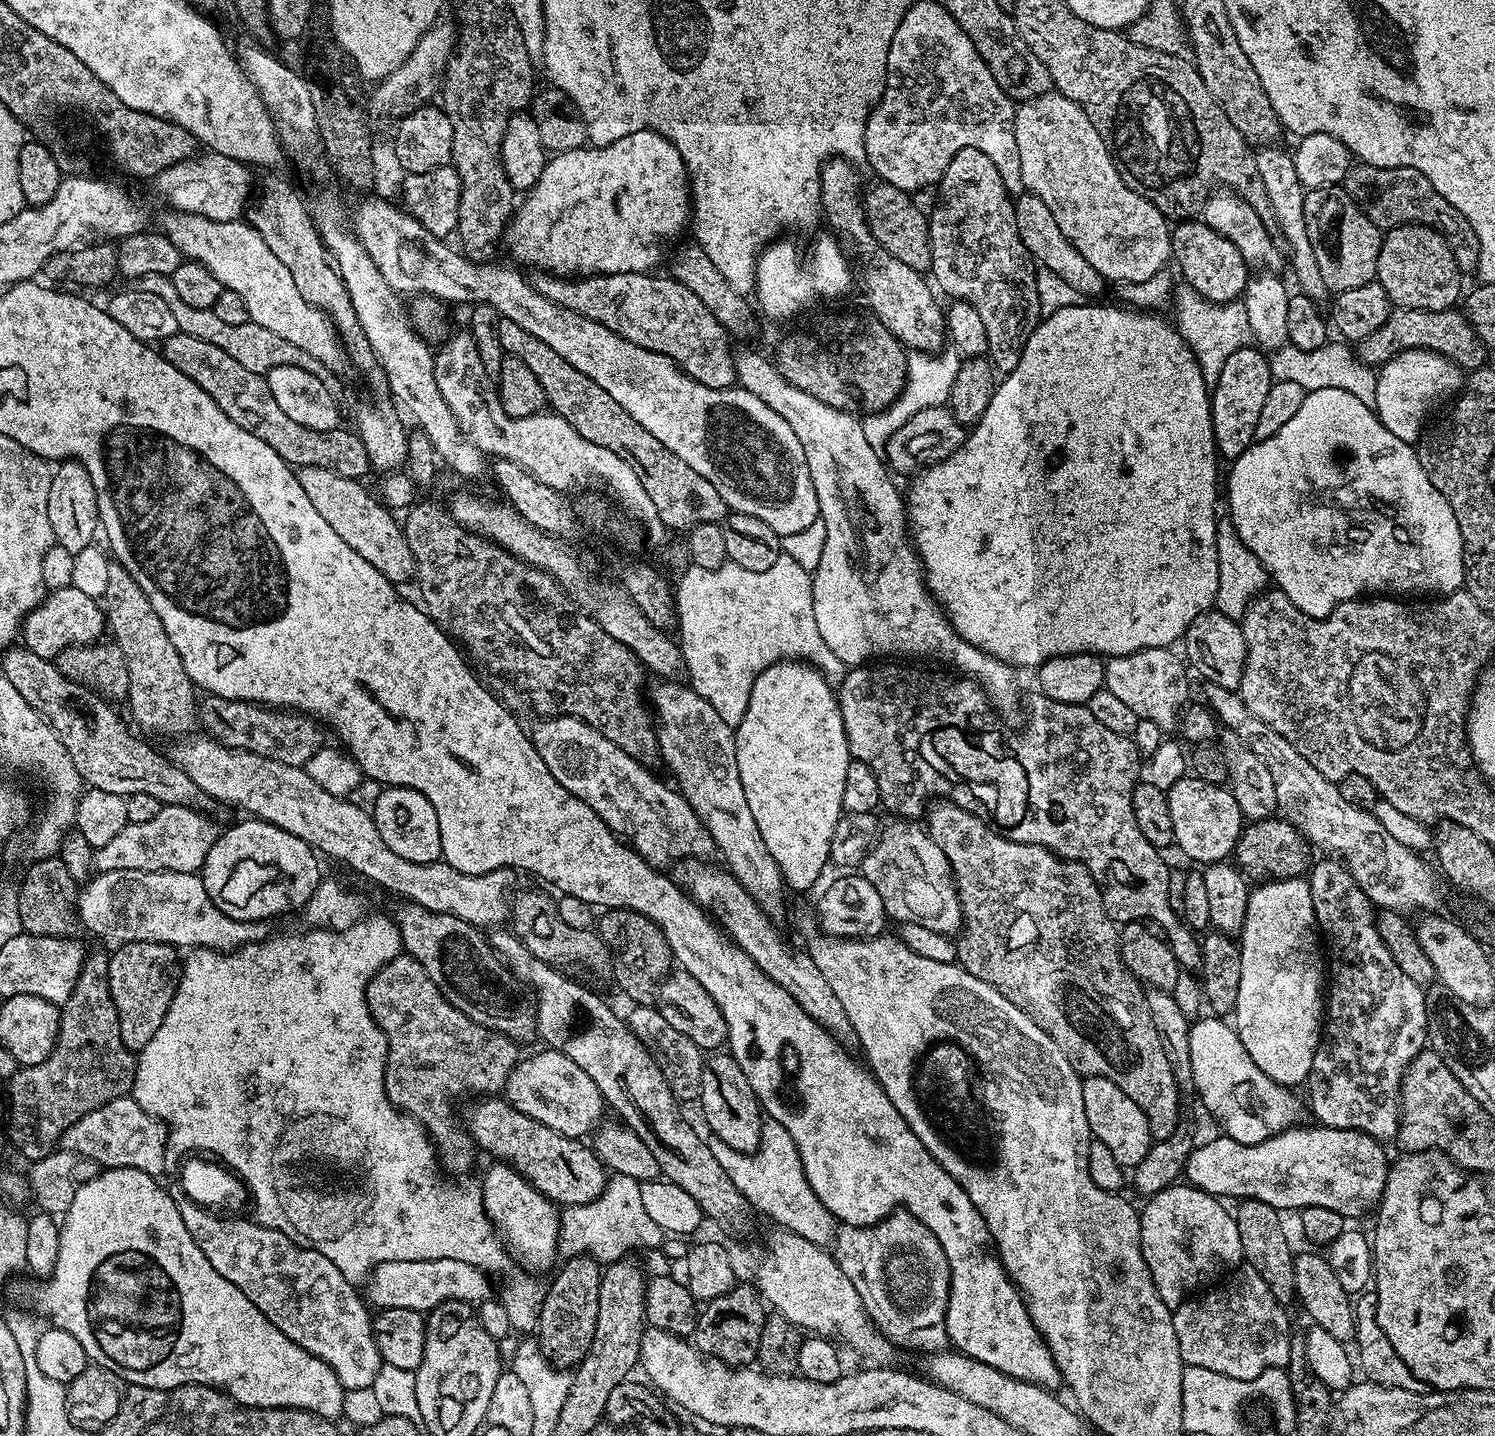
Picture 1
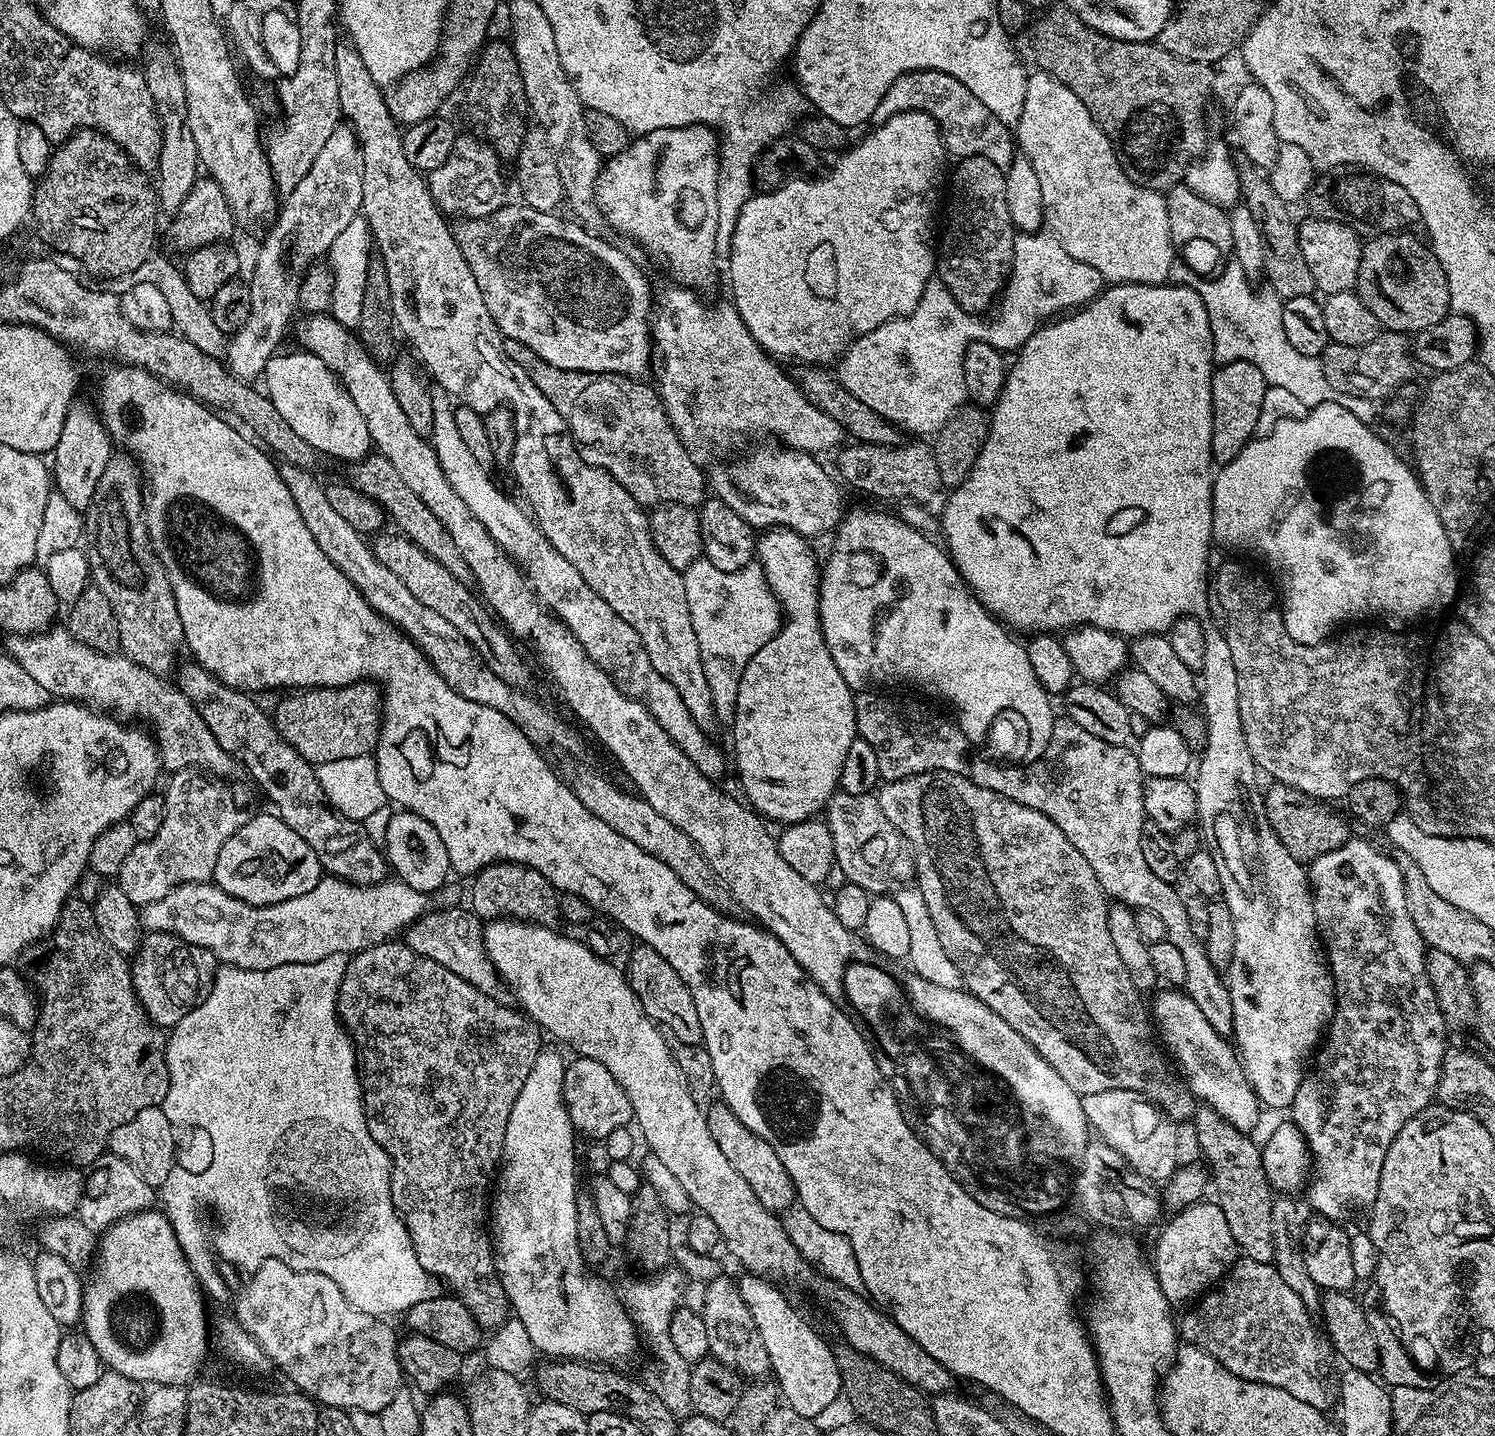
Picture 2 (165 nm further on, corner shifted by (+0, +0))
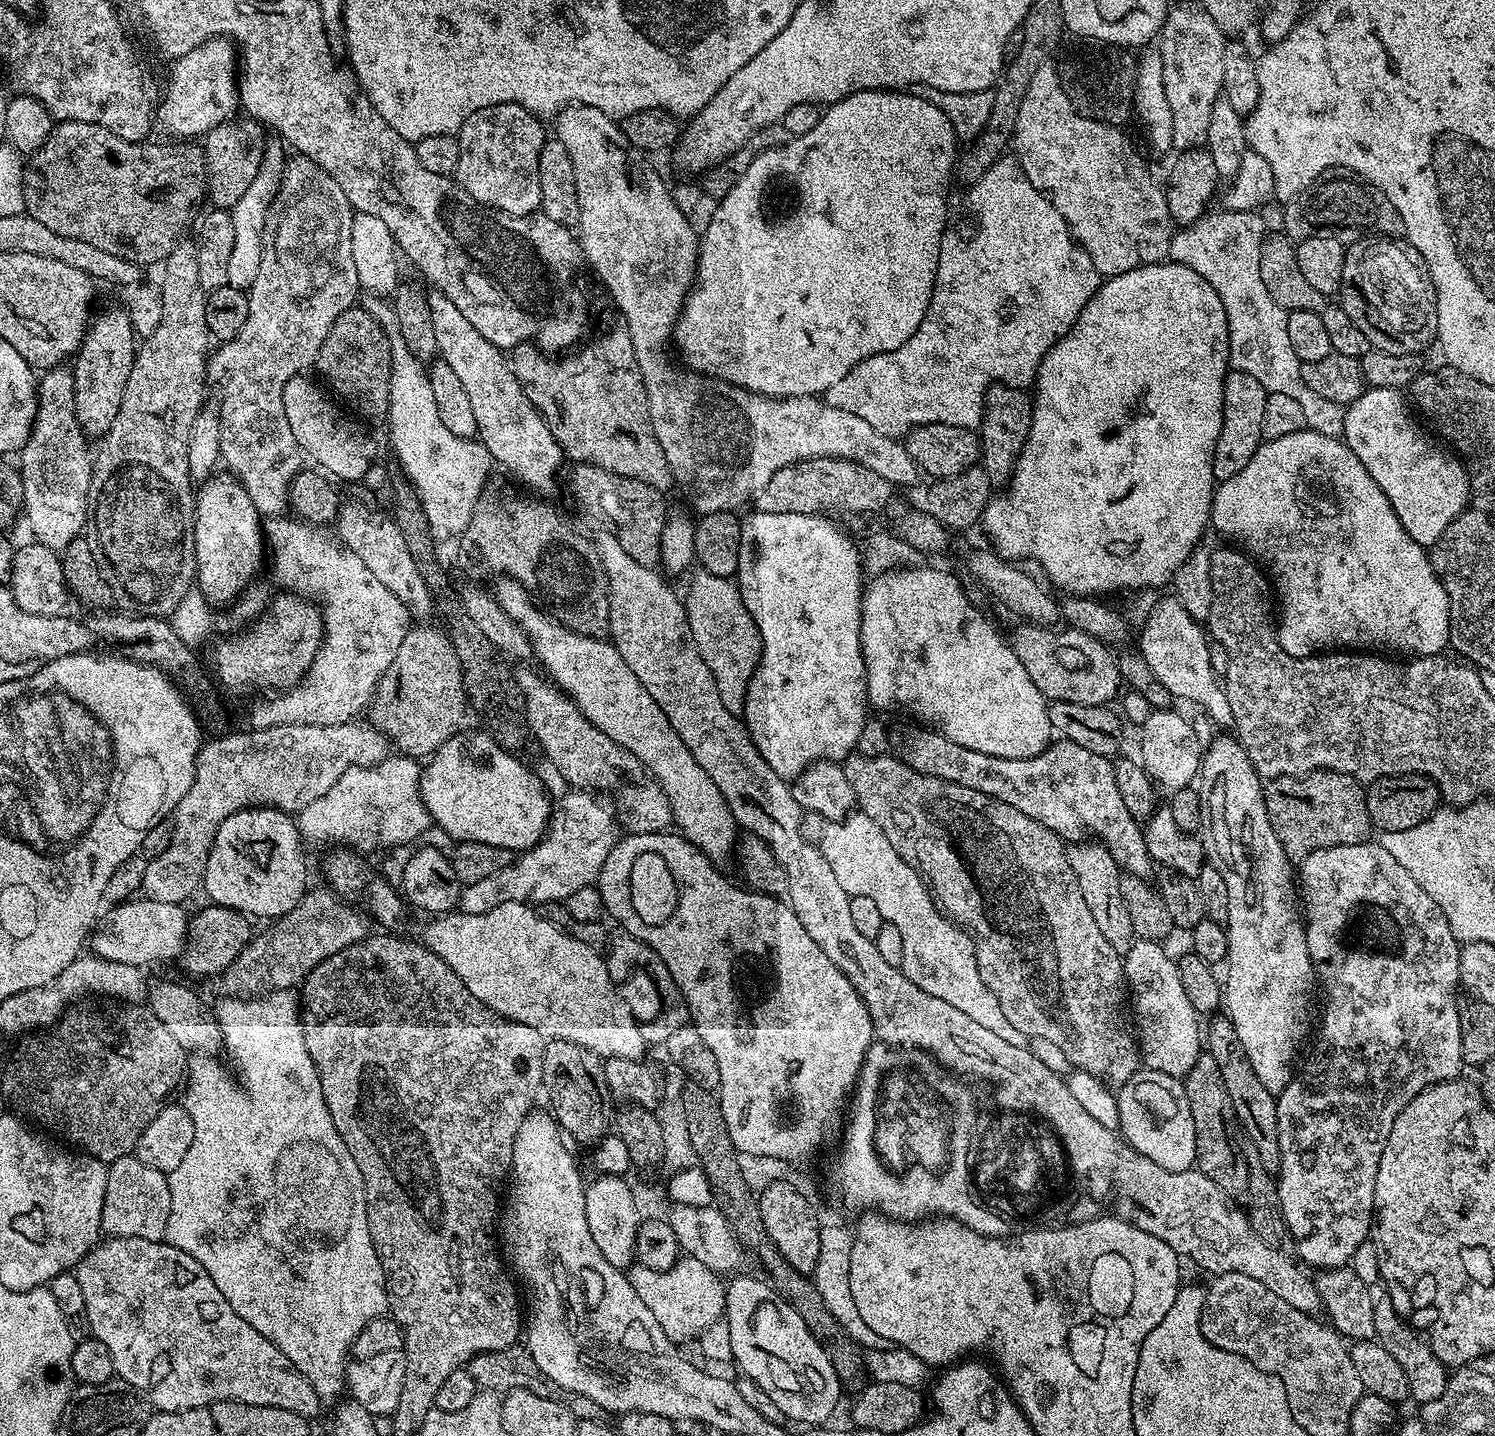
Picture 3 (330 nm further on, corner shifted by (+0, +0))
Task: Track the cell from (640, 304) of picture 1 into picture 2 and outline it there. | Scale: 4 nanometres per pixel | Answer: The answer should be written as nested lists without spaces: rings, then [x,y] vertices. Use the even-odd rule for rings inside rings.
[[[523,202],[515,203],[483,220],[461,219],[454,228],[456,242],[478,282],[478,290],[482,290],[486,310],[495,318],[501,337],[528,344],[538,358],[550,362],[550,366],[558,366],[558,370],[647,377],[652,356],[654,360],[650,323],[654,292],[652,296],[652,288],[635,262],[614,245],[591,236],[582,225],[563,220],[560,214],[539,212]]]

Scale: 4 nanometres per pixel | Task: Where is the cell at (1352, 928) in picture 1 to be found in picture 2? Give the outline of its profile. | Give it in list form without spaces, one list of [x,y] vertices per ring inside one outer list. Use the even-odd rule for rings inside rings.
[[[1349,838],[1338,850],[1330,850],[1312,861],[1308,868],[1308,878],[1312,886],[1312,901],[1316,915],[1316,931],[1324,946],[1324,954],[1328,958],[1328,971],[1332,973],[1332,987],[1336,994],[1336,1011],[1332,1013],[1332,1022],[1326,1029],[1326,1035],[1314,1056],[1314,1063],[1305,1071],[1304,1081],[1298,1086],[1298,1094],[1294,1094],[1294,1102],[1290,1109],[1290,1120],[1300,1128],[1308,1143],[1314,1167],[1306,1184],[1308,1204],[1317,1216],[1325,1216],[1328,1220],[1343,1221],[1344,1215],[1351,1208],[1367,1209],[1376,1200],[1378,1182],[1382,1174],[1382,1162],[1386,1162],[1386,1150],[1390,1150],[1390,1142],[1398,1138],[1398,1130],[1414,1118],[1422,1109],[1433,1103],[1436,1086],[1440,1081],[1440,1067],[1444,1054],[1450,1047],[1448,1035],[1450,1029],[1444,1022],[1444,1011],[1438,1006],[1438,998],[1434,998],[1432,983],[1424,965],[1426,945],[1422,934],[1418,934],[1418,926],[1414,926],[1414,918],[1410,918],[1410,910],[1404,893],[1404,868],[1396,865],[1384,852],[1379,852],[1368,840]]]

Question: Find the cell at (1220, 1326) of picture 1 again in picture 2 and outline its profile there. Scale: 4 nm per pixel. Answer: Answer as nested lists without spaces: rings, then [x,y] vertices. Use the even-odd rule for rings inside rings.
[[[1247,1258],[1237,1259],[1223,1279],[1207,1294],[1199,1297],[1184,1314],[1184,1320],[1182,1316],[1178,1324],[1178,1332],[1184,1344],[1194,1344],[1201,1348],[1238,1378],[1281,1388],[1294,1394],[1294,1398],[1300,1402],[1306,1402],[1306,1406],[1327,1409],[1328,1388],[1320,1384],[1320,1363],[1324,1360],[1325,1345],[1317,1321],[1316,1324],[1312,1321],[1313,1313],[1304,1305],[1302,1298],[1298,1298],[1298,1294],[1294,1294],[1294,1290],[1282,1282],[1275,1264],[1254,1262]]]

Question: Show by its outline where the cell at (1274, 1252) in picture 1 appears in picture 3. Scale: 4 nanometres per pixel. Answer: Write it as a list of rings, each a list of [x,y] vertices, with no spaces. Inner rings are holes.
[[[1206,1050],[1201,1051],[1196,1057],[1194,1066],[1188,1075],[1183,1077],[1186,1098],[1190,1102],[1190,1118],[1194,1118],[1194,1134],[1196,1135],[1196,1164],[1199,1171],[1205,1172],[1219,1188],[1223,1188],[1229,1197],[1236,1198],[1236,1195],[1248,1191],[1248,1160],[1242,1151],[1242,1144],[1236,1141],[1238,1136],[1238,1125],[1236,1115],[1230,1102],[1230,1094],[1226,1094],[1226,1082],[1222,1082],[1222,1074],[1214,1058]]]

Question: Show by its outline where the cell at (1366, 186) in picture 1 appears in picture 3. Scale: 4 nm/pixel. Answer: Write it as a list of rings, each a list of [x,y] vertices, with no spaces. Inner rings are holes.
[[[1340,170],[1325,171],[1324,175],[1306,186],[1306,190],[1298,193],[1293,200],[1287,201],[1283,208],[1282,232],[1293,242],[1333,236],[1344,241],[1345,245],[1350,245],[1370,236],[1396,238],[1404,231],[1404,223],[1398,210],[1394,210],[1390,198],[1386,198],[1380,188],[1361,180],[1355,174],[1345,174]]]

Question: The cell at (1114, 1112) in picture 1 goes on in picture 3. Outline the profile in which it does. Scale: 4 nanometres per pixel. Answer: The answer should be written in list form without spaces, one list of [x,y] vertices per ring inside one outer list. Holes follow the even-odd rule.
[[[1144,1068],[1119,1085],[1115,1097],[1120,1119],[1118,1132],[1125,1144],[1162,1166],[1162,1170],[1181,1172],[1196,1164],[1194,1118],[1190,1118],[1190,1102],[1181,1077]]]

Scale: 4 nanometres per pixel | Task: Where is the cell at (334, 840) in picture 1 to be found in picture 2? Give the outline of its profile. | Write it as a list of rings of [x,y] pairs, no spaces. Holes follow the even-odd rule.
[[[53,626],[36,636],[9,635],[7,640],[7,655],[16,660],[18,666],[30,674],[30,678],[35,678],[48,691],[49,697],[99,705],[101,709],[113,713],[121,712],[116,713],[121,717],[137,716],[145,720],[140,721],[145,725],[153,724],[156,727],[154,739],[160,750],[160,762],[169,773],[199,770],[216,778],[228,778],[224,776],[234,775],[236,768],[238,772],[238,764],[232,753],[222,750],[218,738],[210,734],[210,726],[206,726],[202,714],[188,701],[186,694],[138,666],[128,656],[90,650],[90,646],[82,646],[82,642],[71,636],[64,626]]]

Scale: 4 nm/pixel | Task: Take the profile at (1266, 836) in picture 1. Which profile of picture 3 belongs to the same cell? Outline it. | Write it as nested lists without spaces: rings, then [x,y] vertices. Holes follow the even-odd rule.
[[[1308,772],[1304,776],[1279,776],[1264,784],[1264,801],[1266,814],[1270,814],[1270,826],[1286,850],[1286,858],[1293,862],[1303,862],[1314,850],[1326,850],[1330,846],[1343,844],[1362,844],[1373,835],[1374,829],[1370,810],[1366,806],[1368,797],[1365,785],[1341,772]]]

